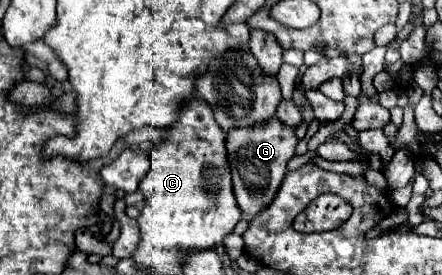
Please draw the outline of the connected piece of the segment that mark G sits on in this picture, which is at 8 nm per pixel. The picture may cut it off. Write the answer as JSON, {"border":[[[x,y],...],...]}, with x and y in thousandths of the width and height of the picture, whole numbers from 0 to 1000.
{"border":[[[627,429],[609,436],[600,458],[523,473],[514,487],[514,575],[527,633],[527,698],[554,800],[568,807],[581,778],[590,778],[590,764],[600,764],[600,749],[618,735],[649,633],[649,589],[667,567],[667,531],[667,473],[640,458]]]}

